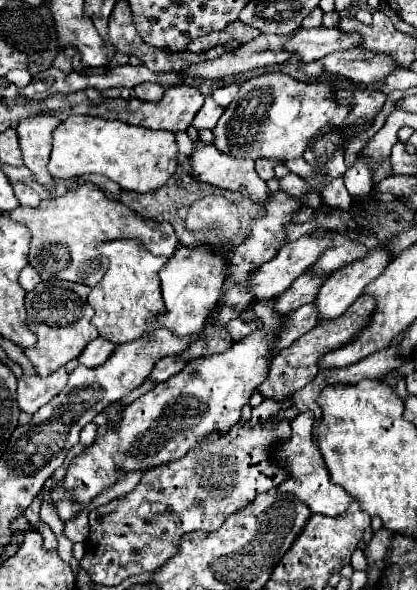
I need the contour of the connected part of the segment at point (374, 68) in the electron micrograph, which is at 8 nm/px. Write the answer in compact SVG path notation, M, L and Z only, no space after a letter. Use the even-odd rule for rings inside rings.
M352 48L344 52L332 52L322 60L312 64L304 64L302 70L310 78L318 78L322 74L340 74L356 84L374 84L384 80L388 74L398 70L398 64L392 60L390 54L372 52L362 48Z

